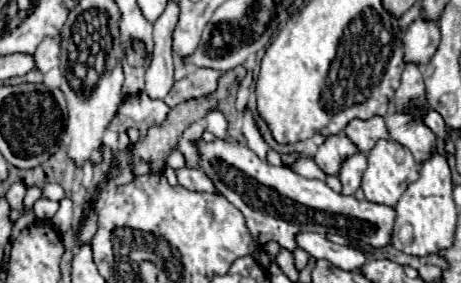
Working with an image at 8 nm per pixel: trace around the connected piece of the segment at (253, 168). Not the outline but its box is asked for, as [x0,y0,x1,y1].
[197,140,395,252]

